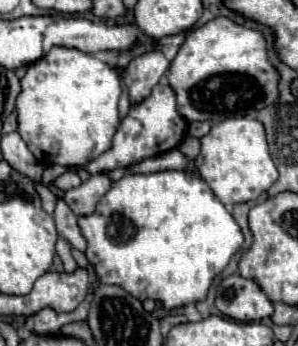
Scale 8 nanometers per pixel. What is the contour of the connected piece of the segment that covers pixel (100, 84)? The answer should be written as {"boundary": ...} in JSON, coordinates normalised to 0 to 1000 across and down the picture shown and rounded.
{"boundary":[[[174,136],[161,159],[94,188],[94,205],[74,223],[74,263],[54,286],[60,384],[134,471],[282,483],[295,465],[322,460],[329,448],[369,431],[376,396],[403,355],[403,332],[396,332],[403,263],[409,263],[403,223],[376,188],[262,142]]]}

